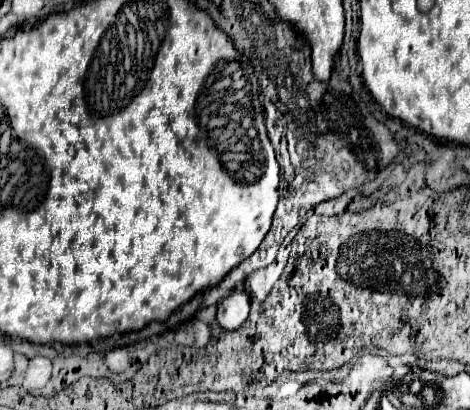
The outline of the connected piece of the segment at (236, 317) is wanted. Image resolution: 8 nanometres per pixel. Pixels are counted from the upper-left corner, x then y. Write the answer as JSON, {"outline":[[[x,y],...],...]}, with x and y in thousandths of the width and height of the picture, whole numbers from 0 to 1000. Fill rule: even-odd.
{"outline":[[[496,707],[483,727],[470,732],[466,756],[462,756],[462,780],[466,780],[466,790],[474,800],[500,805],[500,800],[509,800],[526,780],[530,751],[534,751],[530,717]]]}

